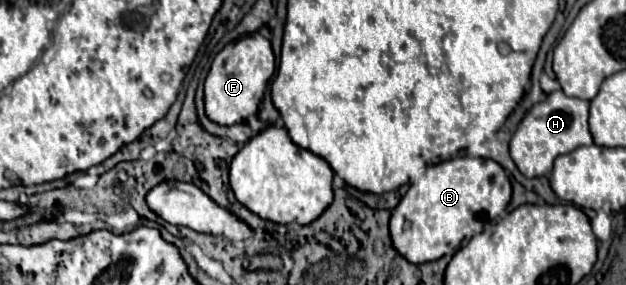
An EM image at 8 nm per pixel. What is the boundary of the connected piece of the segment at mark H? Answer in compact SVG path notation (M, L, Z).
M562 90L548 94L544 102L536 104L518 124L518 130L510 140L510 156L516 162L518 170L526 178L544 176L552 170L552 162L556 156L568 154L580 146L590 146L592 134L588 130L588 108L588 100L570 98Z

